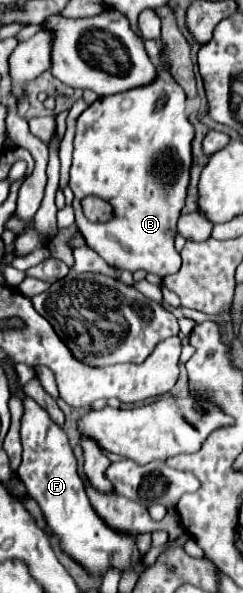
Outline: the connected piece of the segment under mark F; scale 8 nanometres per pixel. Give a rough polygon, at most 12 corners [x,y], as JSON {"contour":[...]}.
{"contour":[[25,398],[17,470],[91,576],[145,572],[135,532],[93,510],[65,432]]}

